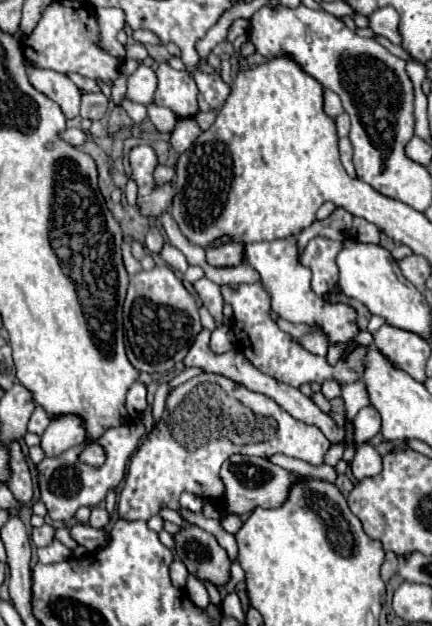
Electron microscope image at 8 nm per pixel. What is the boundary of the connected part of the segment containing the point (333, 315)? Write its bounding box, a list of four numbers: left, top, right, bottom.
[242,234,362,354]

